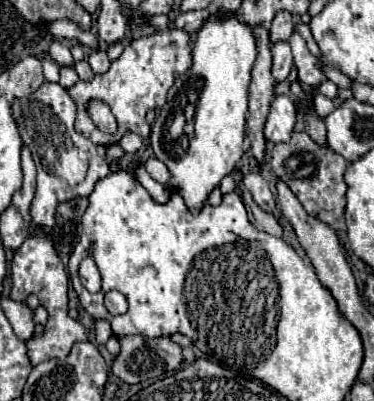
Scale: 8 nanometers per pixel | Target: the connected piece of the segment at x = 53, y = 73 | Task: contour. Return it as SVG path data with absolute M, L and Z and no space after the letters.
M42 59L42 65L44 65L44 77L48 81L56 83L58 77L60 77L60 65L56 61L52 61L52 59Z

